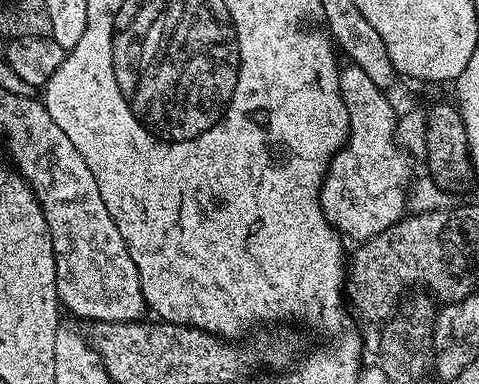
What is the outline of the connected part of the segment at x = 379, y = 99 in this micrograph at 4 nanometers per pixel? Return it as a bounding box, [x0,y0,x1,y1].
[322,64,412,240]

